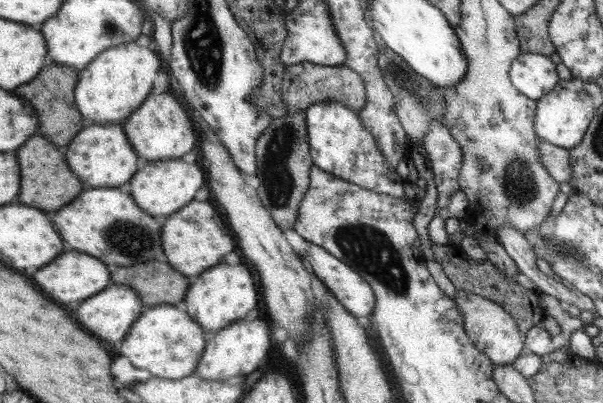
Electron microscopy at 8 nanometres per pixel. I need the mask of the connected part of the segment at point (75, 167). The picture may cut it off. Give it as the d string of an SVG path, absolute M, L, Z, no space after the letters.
M122 124L86 125L63 151L69 167L80 177L86 188L125 188L141 164Z

